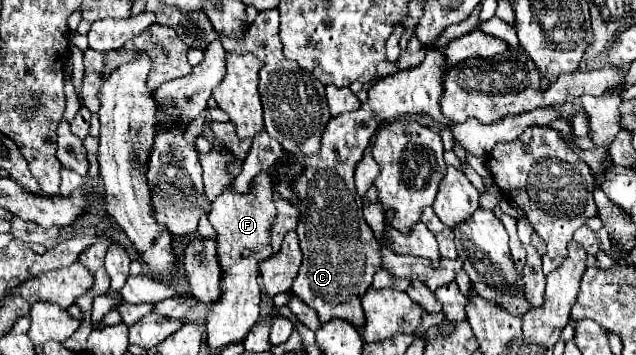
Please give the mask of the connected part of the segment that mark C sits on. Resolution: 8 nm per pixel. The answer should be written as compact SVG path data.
M427 51L427 57L419 67L379 79L369 89L367 103L357 111L333 117L323 131L321 149L315 155L305 157L303 173L293 183L293 191L305 201L305 217L297 227L303 265L291 291L317 311L321 323L345 319L353 327L365 325L361 297L371 287L375 271L381 269L381 255L379 243L363 219L361 197L357 195L353 173L377 127L385 121L389 123L409 113L427 113L435 121L447 125L447 119L443 119L443 113L439 111L439 95L443 95L441 89L445 79L441 55L441 51Z

